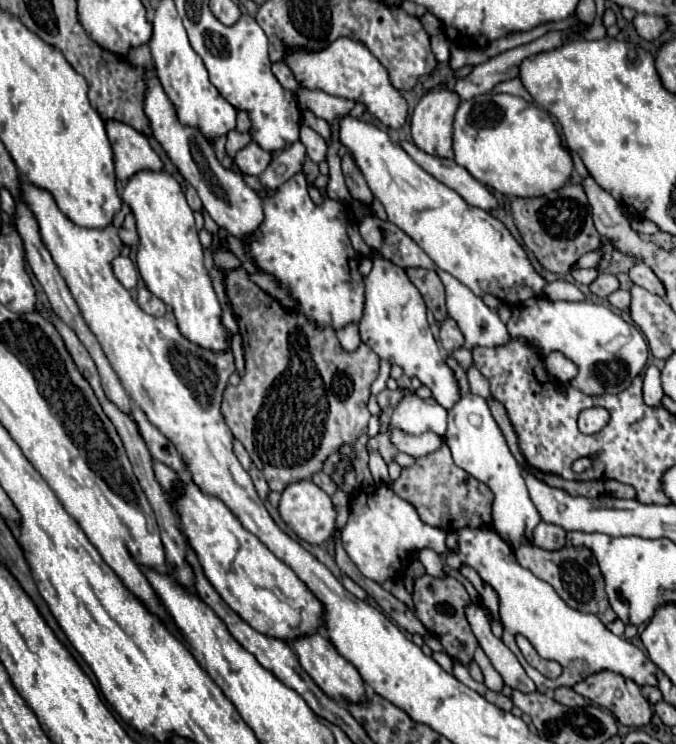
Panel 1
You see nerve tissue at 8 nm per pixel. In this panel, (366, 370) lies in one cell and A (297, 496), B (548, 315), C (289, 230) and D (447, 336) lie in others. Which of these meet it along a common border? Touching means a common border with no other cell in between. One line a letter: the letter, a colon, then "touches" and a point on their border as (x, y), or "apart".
A: touches (295, 482)
B: apart
C: touches (314, 320)
D: apart

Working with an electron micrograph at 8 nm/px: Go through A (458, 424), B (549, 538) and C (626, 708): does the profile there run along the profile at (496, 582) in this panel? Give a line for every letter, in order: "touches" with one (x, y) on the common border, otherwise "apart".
A: touches (502, 539)
B: apart
C: touches (609, 671)

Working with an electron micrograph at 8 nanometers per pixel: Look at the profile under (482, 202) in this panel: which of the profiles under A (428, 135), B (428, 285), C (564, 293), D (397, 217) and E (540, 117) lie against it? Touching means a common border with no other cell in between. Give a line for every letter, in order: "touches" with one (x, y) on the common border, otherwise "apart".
A: touches (429, 154)
B: apart
C: apart
D: touches (440, 181)
E: touches (471, 174)

